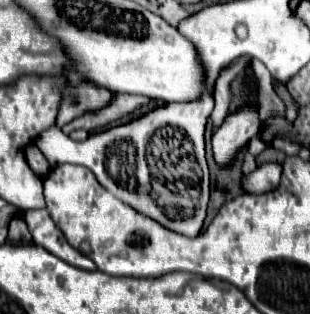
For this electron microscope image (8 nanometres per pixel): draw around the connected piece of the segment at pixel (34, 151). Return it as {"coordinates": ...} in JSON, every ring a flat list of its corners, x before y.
{"coordinates":[[32,144,32,146,26,148,26,160,30,162,30,168,32,168,38,176,46,176,46,174,48,174,50,164,48,164,48,160,44,158,44,154,38,150,36,144]]}

